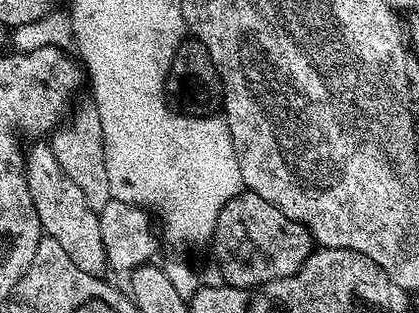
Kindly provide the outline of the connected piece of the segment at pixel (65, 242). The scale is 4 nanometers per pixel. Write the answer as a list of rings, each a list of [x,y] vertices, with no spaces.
[[[37,141],[31,152],[25,155],[25,170],[29,193],[33,197],[34,209],[42,232],[50,239],[57,241],[57,245],[69,256],[69,261],[82,269],[85,273],[102,274],[107,267],[104,242],[101,239],[98,212],[91,210],[88,199],[81,188],[65,171],[53,153],[52,146],[45,141]]]

